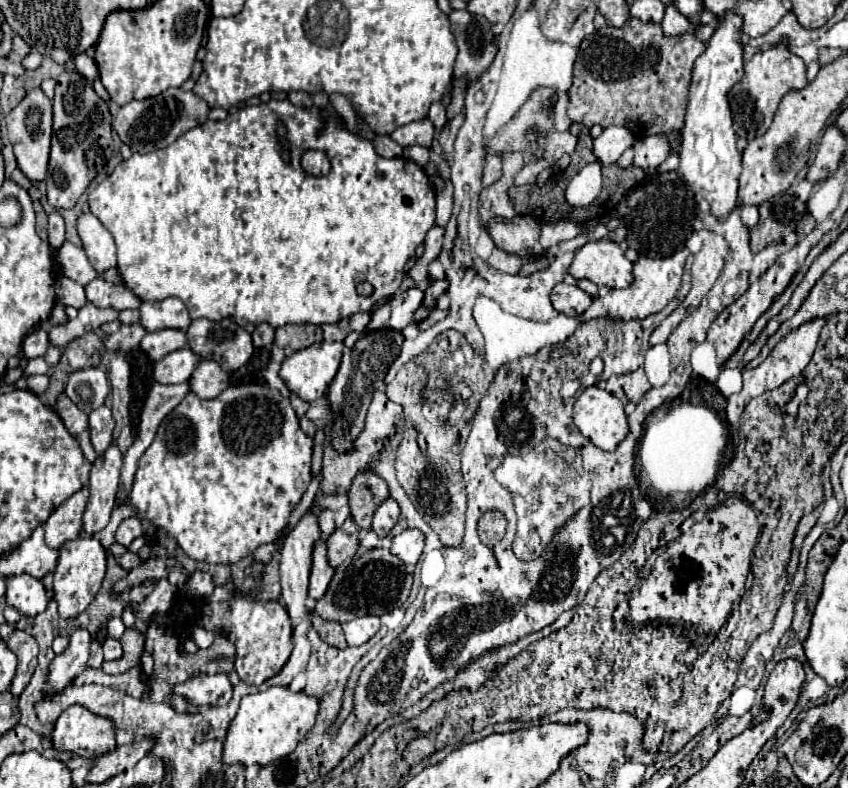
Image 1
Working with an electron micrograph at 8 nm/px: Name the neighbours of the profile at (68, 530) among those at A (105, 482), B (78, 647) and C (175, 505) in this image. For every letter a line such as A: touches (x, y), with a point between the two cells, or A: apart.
A: touches (85, 507)
B: apart
C: apart

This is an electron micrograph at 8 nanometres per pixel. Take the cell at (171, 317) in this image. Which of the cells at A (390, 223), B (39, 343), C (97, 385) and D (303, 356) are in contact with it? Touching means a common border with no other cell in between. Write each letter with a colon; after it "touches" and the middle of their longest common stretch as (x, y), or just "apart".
A: touches (177, 298)
B: apart
C: apart
D: apart

